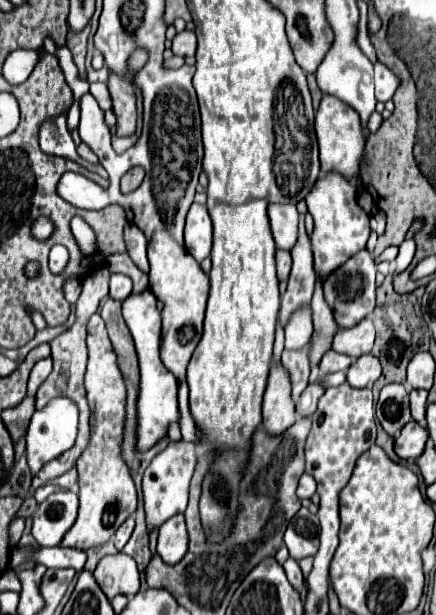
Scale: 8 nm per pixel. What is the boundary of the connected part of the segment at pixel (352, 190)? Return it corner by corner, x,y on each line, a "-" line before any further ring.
327,174
319,178
319,182
311,188
307,200
309,214
315,220
315,230
311,234
311,248
313,248
313,268
315,276
319,276
321,284
329,278
331,270
343,266
353,254
365,248
369,230
369,214
357,204
357,188
341,178
341,174

